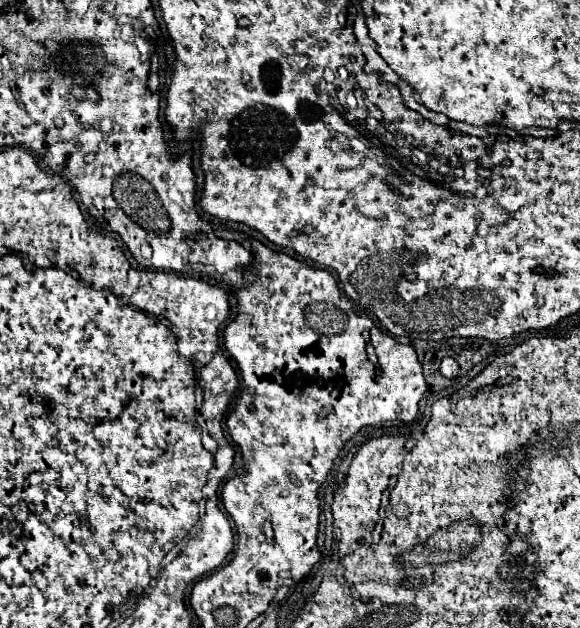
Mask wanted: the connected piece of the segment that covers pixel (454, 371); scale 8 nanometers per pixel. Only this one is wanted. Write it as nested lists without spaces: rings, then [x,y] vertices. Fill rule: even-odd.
[[[446,357],[440,365],[440,375],[446,377],[446,379],[454,379],[454,377],[458,377],[458,373],[460,373],[458,363],[452,357]]]

